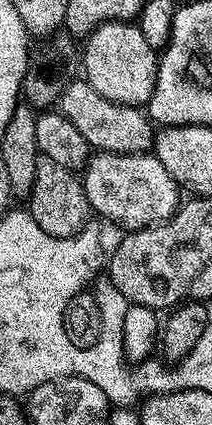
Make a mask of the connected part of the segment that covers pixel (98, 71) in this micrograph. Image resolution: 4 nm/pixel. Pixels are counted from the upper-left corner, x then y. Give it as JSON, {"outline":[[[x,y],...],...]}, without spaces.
{"outline":[[[106,20],[93,30],[84,44],[83,76],[91,87],[116,104],[148,105],[157,81],[159,52],[143,38],[143,31],[136,23]]]}

